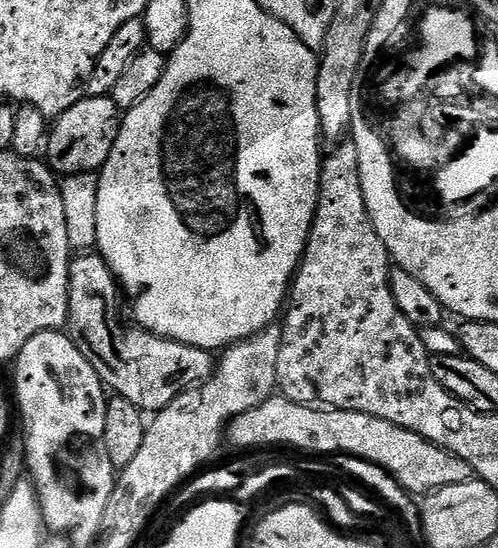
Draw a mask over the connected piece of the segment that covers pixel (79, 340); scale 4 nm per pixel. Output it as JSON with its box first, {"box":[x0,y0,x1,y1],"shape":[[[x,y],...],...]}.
{"box":[66,254,214,414],"shape":[[[80,254],[73,259],[68,267],[68,322],[66,331],[72,337],[74,346],[82,350],[82,358],[94,366],[100,375],[100,381],[105,389],[111,390],[115,395],[126,398],[126,402],[134,402],[141,412],[155,414],[161,412],[178,394],[186,389],[201,384],[212,376],[214,356],[209,349],[186,346],[177,340],[168,340],[164,336],[155,336],[142,327],[131,323],[123,324],[120,321],[120,308],[116,305],[116,292],[118,296],[118,281],[110,266],[99,254]]]}

